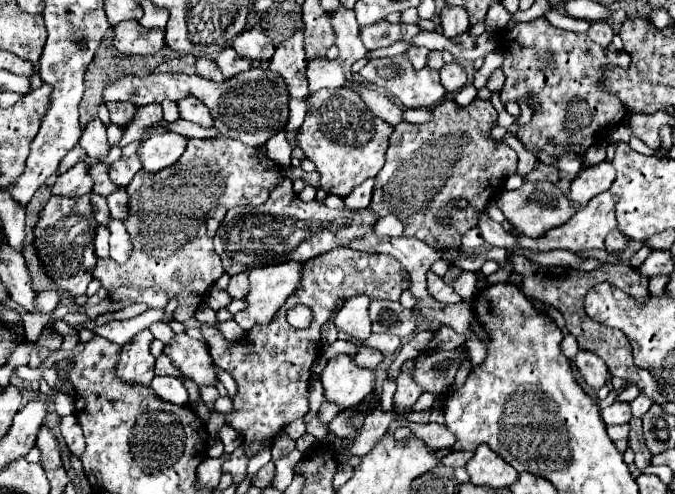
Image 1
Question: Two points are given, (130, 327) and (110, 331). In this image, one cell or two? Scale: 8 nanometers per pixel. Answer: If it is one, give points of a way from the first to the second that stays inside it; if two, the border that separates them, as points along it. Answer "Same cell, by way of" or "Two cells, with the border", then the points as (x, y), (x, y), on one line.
Same cell, by way of (120, 333)

